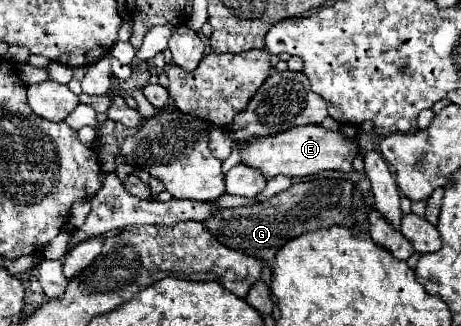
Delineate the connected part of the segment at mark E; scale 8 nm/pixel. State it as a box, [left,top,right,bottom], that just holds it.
[239,125,359,179]

